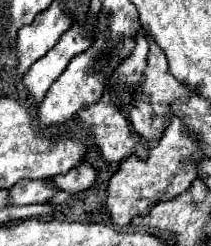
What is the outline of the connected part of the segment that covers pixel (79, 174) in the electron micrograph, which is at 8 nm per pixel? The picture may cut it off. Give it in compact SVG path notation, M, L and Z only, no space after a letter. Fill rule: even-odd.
M81 163L81 165L73 167L69 173L53 177L53 181L57 183L59 189L71 191L71 193L87 191L89 187L93 187L95 179L97 179L97 169L93 165L89 165L89 163Z

